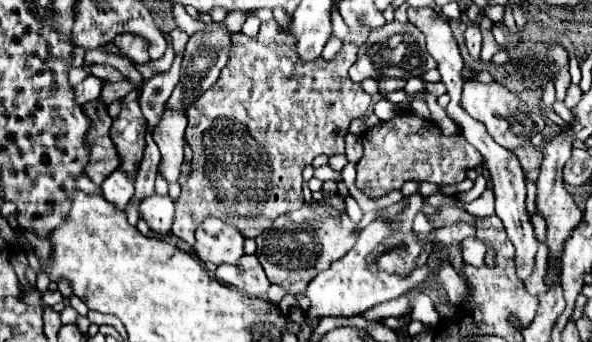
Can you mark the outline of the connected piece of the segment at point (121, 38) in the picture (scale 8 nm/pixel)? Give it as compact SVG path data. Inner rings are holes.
M124 33L124 35L116 35L114 37L114 45L132 61L132 63L146 63L150 57L148 57L148 51L146 51L146 41L138 35L130 35L130 33Z

